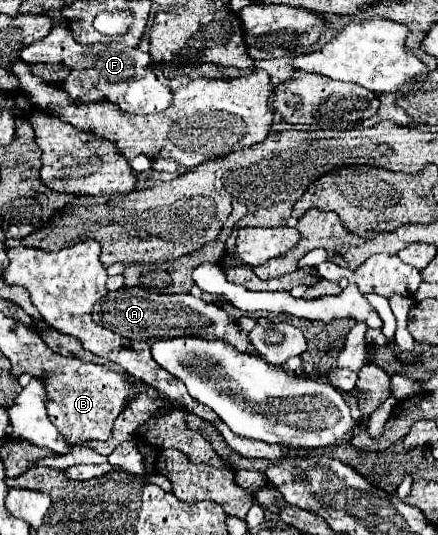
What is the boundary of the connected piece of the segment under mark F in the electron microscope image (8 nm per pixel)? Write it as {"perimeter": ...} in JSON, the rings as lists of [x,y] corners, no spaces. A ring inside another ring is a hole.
{"perimeter":[[[54,19],[52,31],[44,39],[24,47],[20,57],[24,63],[66,65],[70,69],[70,75],[62,83],[58,83],[64,91],[68,91],[72,97],[78,97],[86,95],[86,91],[90,89],[98,89],[110,103],[130,115],[158,113],[172,103],[170,87],[164,87],[154,75],[154,71],[148,67],[148,53],[140,51],[138,47],[128,47],[124,43],[94,43],[90,47],[78,45],[66,21]]]}

